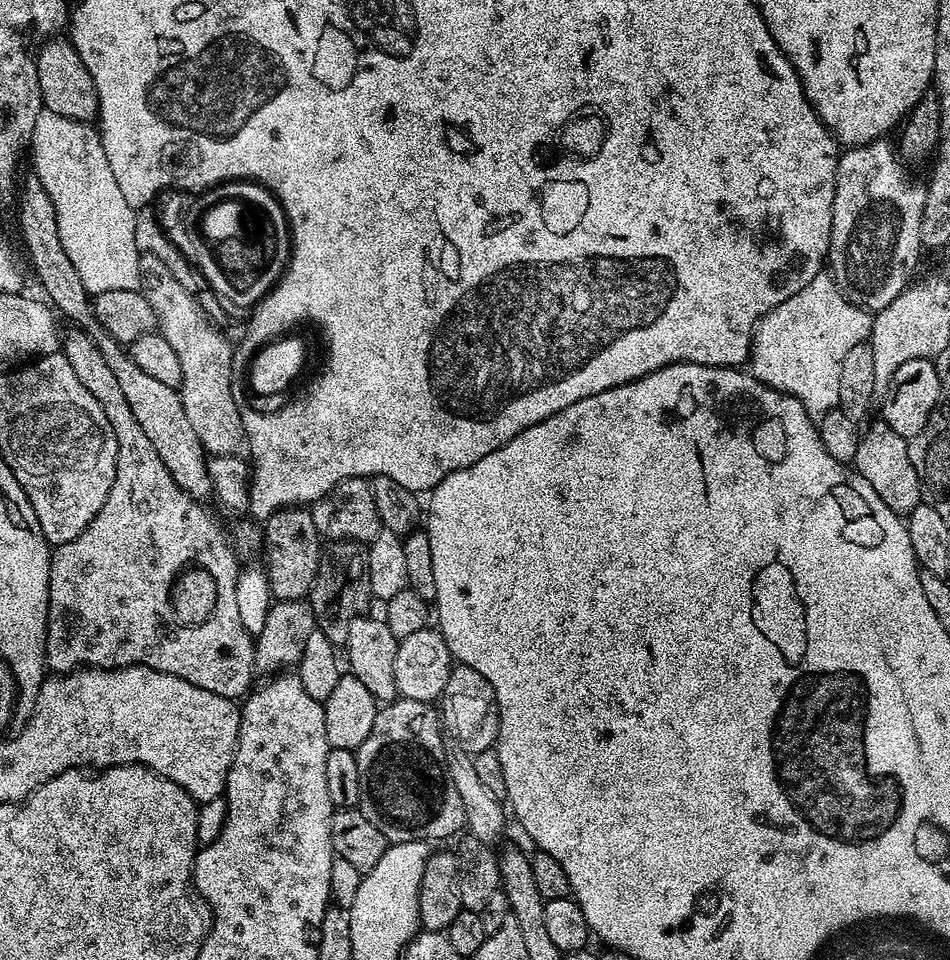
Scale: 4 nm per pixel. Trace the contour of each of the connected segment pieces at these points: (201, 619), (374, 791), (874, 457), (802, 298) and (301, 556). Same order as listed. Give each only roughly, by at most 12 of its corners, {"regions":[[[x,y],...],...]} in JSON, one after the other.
{"regions":[[[95,339],[62,354],[118,442],[48,561],[47,667],[243,697],[237,553]],[[385,703],[355,749],[389,844],[465,827],[432,704]],[[866,428],[854,467],[893,514],[921,504],[908,441]],[[831,274],[752,334],[751,375],[819,418],[872,316]],[[304,506],[262,524],[277,601],[311,593],[322,533]]]}

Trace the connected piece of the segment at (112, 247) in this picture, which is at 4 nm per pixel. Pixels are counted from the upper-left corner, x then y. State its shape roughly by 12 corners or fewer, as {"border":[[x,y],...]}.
{"border":[[47,110],[31,171],[89,294],[141,287],[99,131]]}

